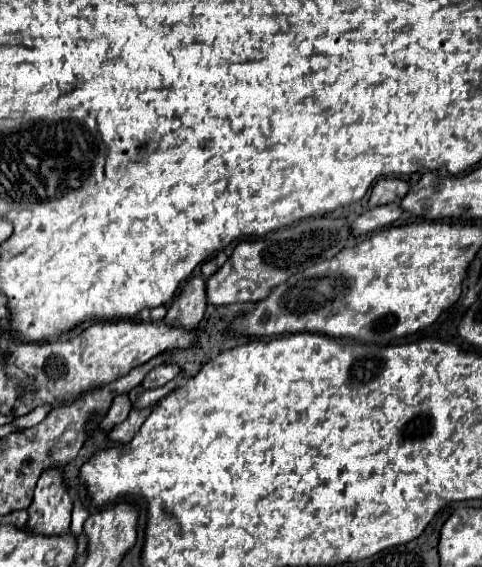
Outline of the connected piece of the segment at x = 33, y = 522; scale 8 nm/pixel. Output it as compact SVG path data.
M48 469L40 475L42 485L36 485L34 501L28 507L30 519L26 529L38 531L44 535L68 533L70 529L70 513L72 513L72 497L66 489L64 475L60 469Z

